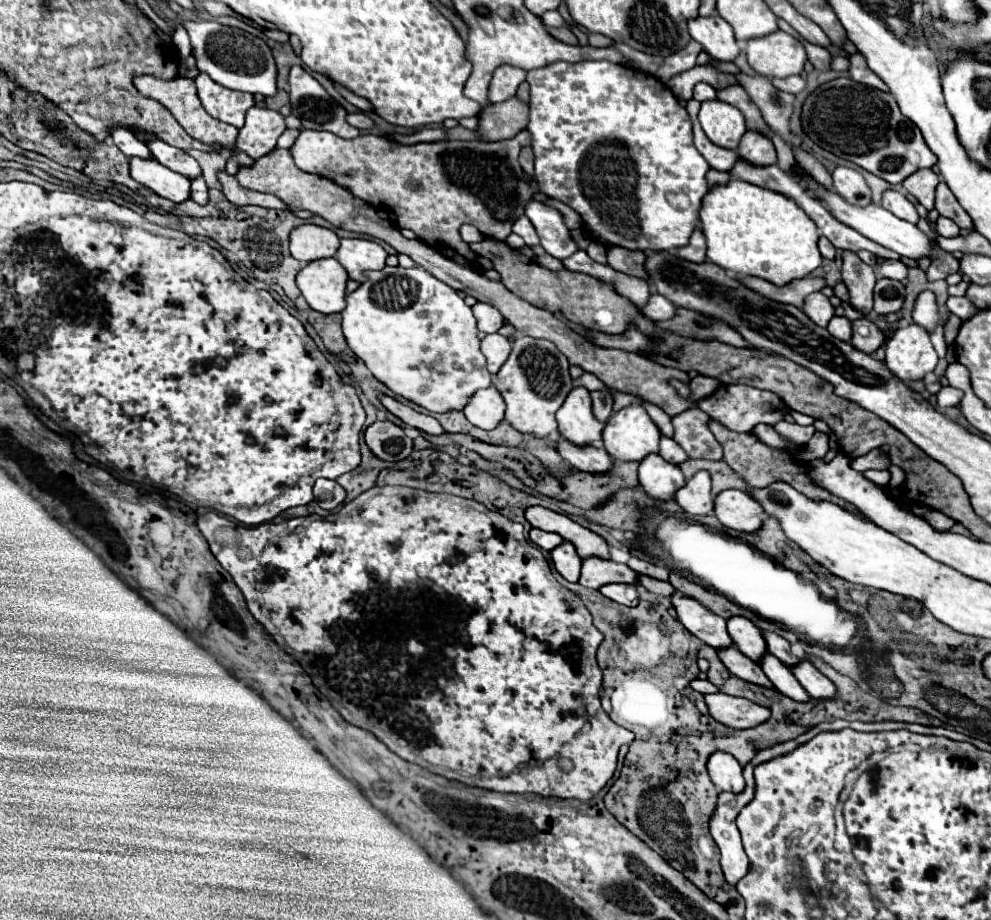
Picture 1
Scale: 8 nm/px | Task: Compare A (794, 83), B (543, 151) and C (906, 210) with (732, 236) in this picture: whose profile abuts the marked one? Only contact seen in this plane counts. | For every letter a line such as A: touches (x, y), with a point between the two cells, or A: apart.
A: apart
B: touches (700, 205)
C: apart

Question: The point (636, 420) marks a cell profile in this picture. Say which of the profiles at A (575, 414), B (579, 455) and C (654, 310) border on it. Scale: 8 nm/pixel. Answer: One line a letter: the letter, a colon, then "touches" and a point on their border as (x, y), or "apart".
A: touches (601, 434)
B: touches (605, 450)
C: apart

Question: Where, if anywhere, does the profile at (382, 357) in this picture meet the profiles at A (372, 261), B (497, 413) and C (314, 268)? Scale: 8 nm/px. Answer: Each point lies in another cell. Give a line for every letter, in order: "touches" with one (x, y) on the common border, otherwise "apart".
A: touches (372, 270)
B: touches (473, 394)
C: touches (345, 302)

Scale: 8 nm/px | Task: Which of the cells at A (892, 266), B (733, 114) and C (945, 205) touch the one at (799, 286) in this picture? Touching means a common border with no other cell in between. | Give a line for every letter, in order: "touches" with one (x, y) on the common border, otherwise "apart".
A: apart
B: apart
C: apart

